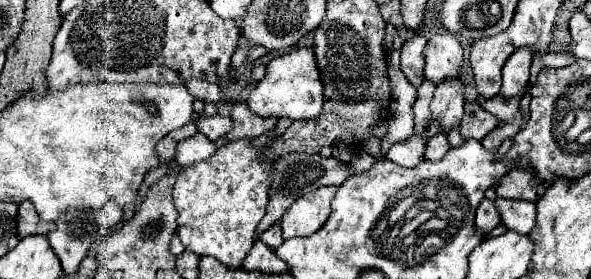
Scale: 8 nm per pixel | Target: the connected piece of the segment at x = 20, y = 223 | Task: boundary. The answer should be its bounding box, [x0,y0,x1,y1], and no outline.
[17,202,55,238]

